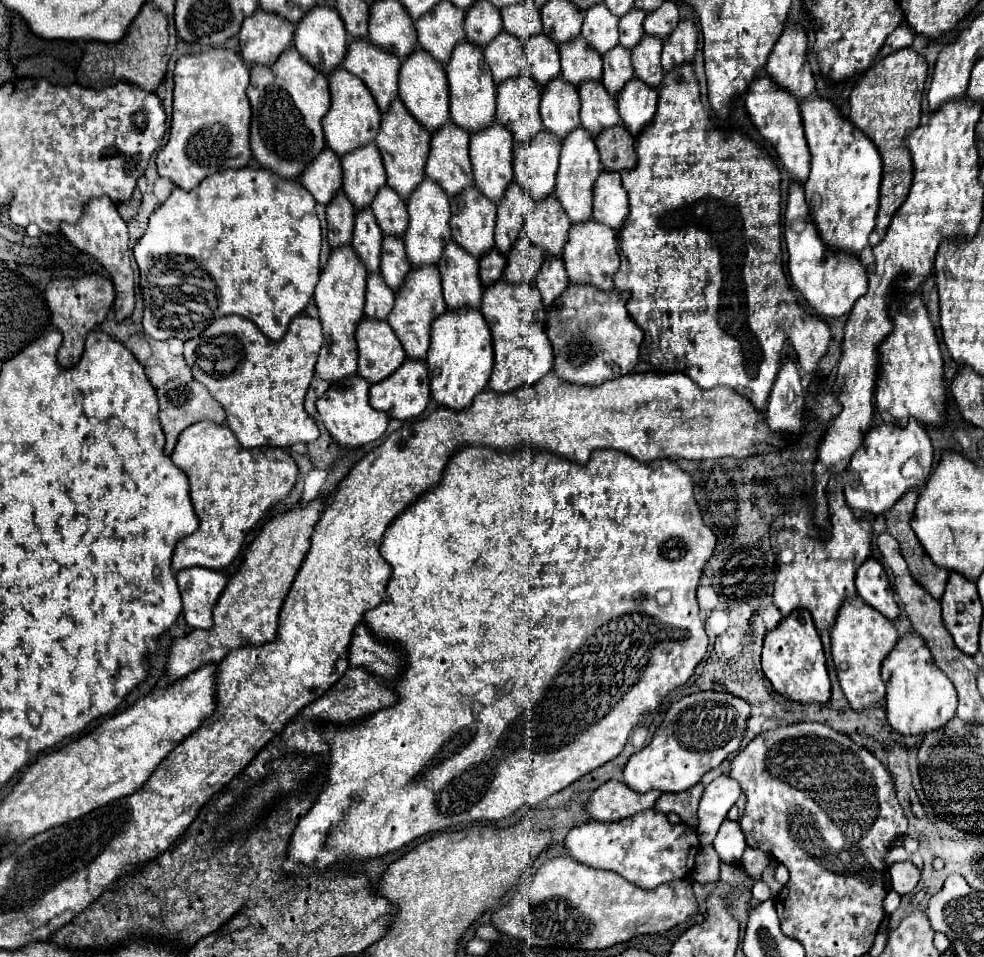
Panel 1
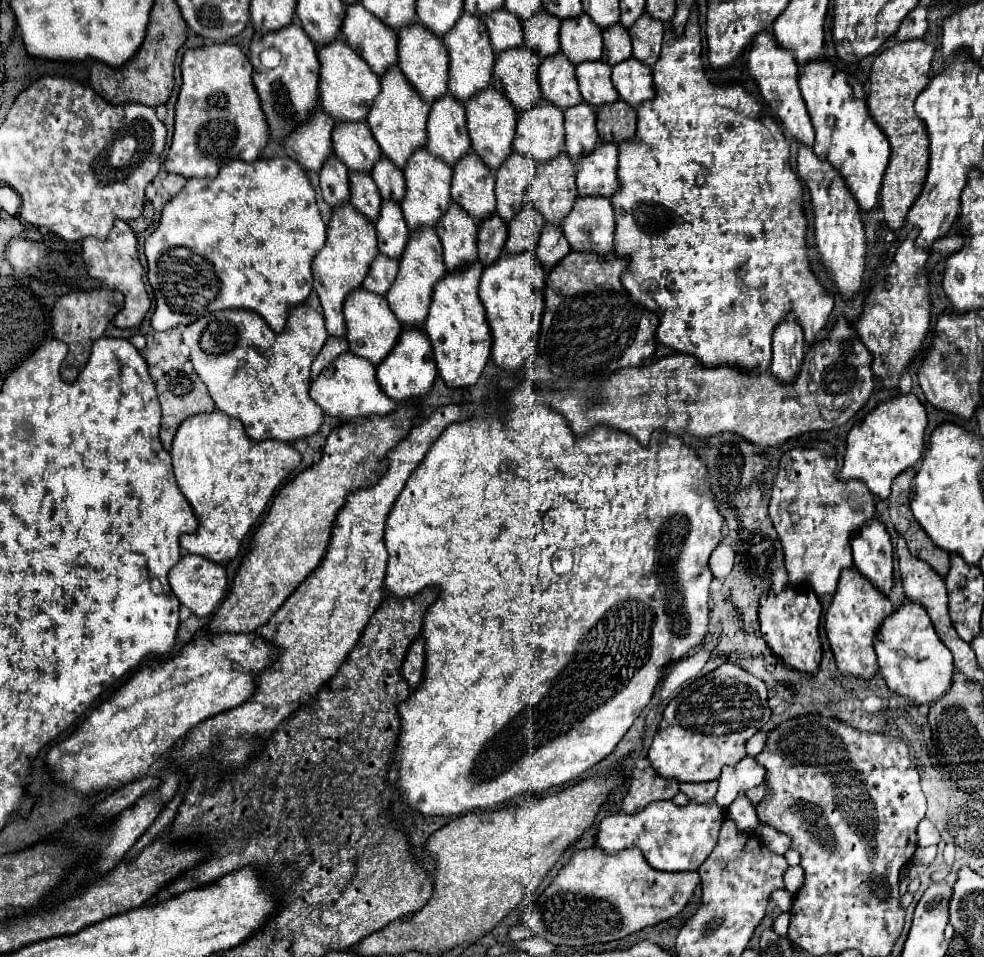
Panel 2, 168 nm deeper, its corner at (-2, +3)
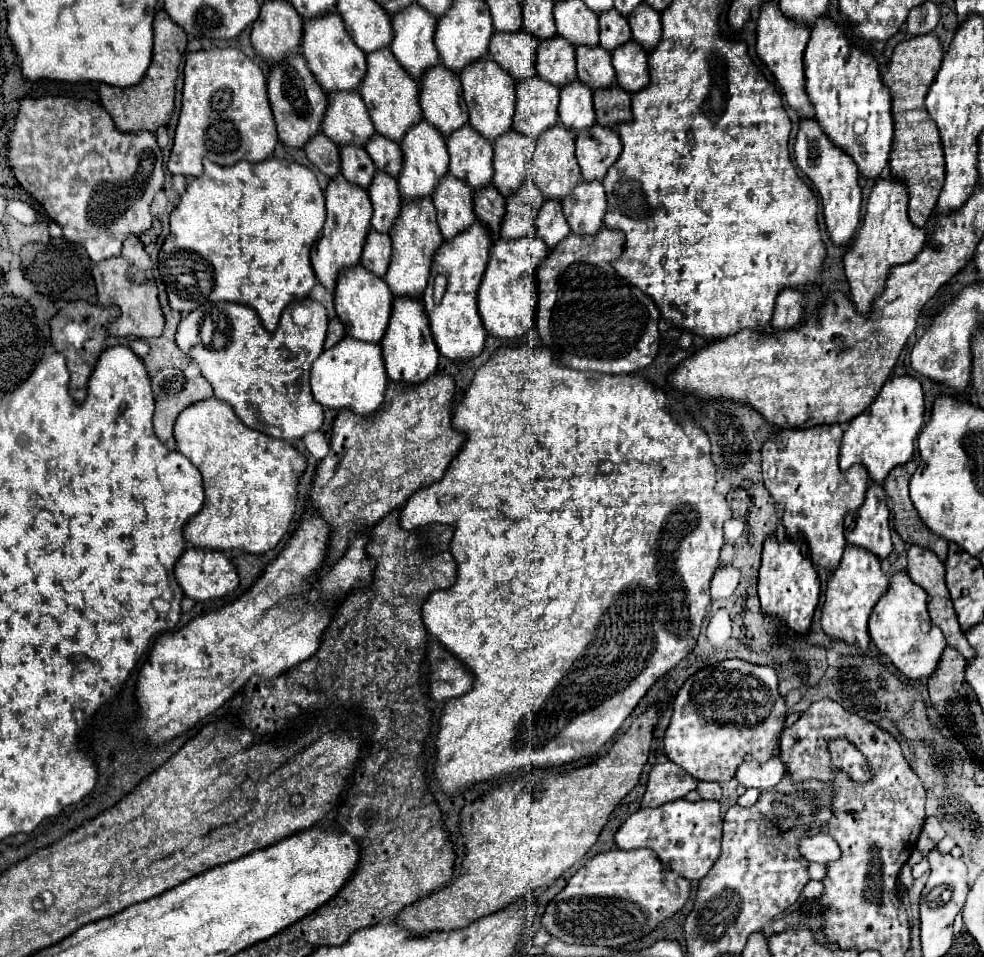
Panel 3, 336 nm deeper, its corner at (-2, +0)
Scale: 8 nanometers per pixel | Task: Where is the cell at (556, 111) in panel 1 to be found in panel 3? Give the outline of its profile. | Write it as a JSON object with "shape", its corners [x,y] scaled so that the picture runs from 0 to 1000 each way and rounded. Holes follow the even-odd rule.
{"shape":[[[562,38],[546,50],[546,77],[564,90],[574,90],[586,82],[584,73],[584,50],[576,42]]]}

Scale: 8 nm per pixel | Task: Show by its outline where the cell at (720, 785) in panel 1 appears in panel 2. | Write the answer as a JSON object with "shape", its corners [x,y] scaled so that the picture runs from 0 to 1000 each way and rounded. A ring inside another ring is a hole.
{"shape":[[[757,791],[745,801],[737,801],[731,812],[731,827],[727,831],[729,841],[739,845],[753,827],[769,822],[775,818],[777,804],[765,795],[765,791]]]}

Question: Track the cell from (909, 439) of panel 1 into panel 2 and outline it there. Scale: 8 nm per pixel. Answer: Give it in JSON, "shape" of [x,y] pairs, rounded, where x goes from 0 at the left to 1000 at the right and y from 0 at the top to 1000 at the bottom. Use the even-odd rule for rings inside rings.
{"shape":[[[912,413],[899,421],[895,421],[887,432],[879,434],[875,444],[869,444],[861,455],[861,473],[855,494],[851,496],[855,503],[877,503],[889,521],[901,521],[905,515],[905,507],[912,496],[920,490],[926,490],[938,482],[940,473],[940,446],[942,446],[942,429],[938,421],[930,413]]]}

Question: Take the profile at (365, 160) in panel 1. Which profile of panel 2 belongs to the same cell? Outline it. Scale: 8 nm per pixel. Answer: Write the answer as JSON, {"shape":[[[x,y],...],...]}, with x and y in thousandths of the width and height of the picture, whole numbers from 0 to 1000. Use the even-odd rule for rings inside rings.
{"shape":[[[351,129],[338,135],[338,158],[359,181],[377,181],[387,156],[373,129]]]}

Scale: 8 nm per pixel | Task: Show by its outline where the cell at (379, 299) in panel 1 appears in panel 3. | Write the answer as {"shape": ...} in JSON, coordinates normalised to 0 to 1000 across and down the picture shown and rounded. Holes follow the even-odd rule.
{"shape":[[[375,240],[367,265],[367,276],[383,288],[391,288],[397,270],[397,247],[387,247],[387,242]]]}

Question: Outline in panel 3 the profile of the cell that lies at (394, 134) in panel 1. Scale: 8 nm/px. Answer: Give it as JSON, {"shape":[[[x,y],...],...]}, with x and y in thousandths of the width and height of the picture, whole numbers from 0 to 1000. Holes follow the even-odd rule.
{"shape":[[[395,50],[373,56],[373,77],[367,86],[365,98],[373,109],[381,136],[399,148],[408,148],[412,136],[416,136],[430,123],[426,111],[426,88],[424,84],[420,84],[420,79],[416,79],[416,75],[412,75],[412,71],[408,71],[408,67],[403,67]]]}

